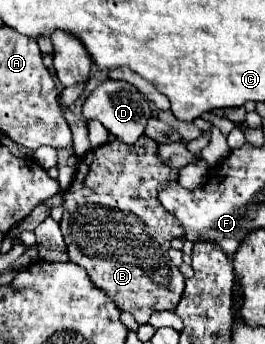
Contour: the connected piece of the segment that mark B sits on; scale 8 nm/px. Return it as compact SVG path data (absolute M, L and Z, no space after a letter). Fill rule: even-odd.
M142 135L134 145L124 145L120 139L114 139L112 143L104 143L82 155L76 165L74 181L64 191L64 215L60 221L70 261L84 267L92 283L108 293L120 311L132 313L138 323L148 323L152 311L174 311L184 291L184 275L168 257L170 241L182 237L184 231L176 217L172 217L156 199L160 187L168 179L178 177L178 169L160 163L156 159L156 147L156 141Z

